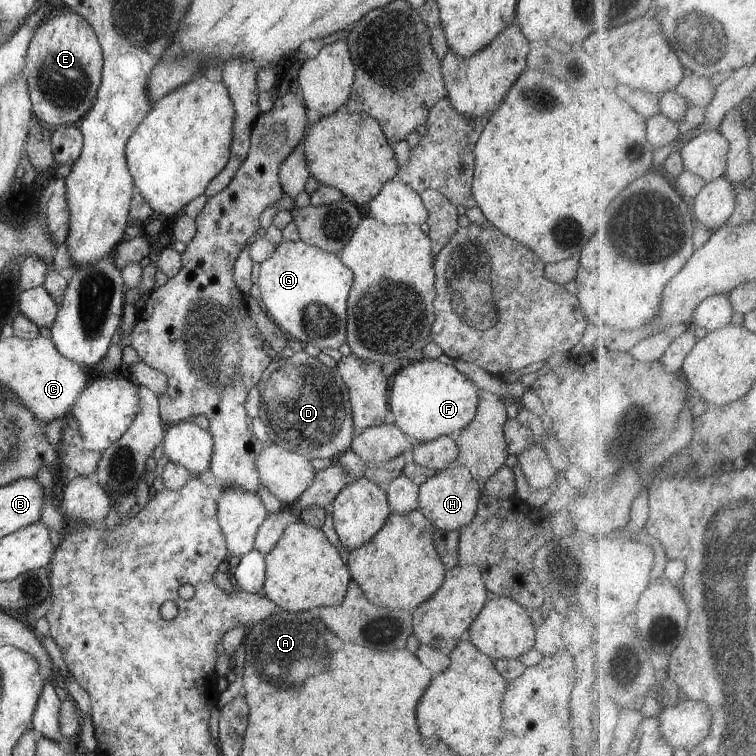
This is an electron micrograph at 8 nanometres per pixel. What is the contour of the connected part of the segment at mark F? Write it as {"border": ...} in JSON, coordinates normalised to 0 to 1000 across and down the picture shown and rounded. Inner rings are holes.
{"border":[[[556,474],[526,488],[520,496],[520,512],[516,508],[513,524],[513,537],[521,550],[520,561],[534,574],[545,577],[550,587],[569,585],[582,575],[602,575],[606,569],[624,558],[631,544],[635,516],[602,484],[587,483],[577,475]]]}

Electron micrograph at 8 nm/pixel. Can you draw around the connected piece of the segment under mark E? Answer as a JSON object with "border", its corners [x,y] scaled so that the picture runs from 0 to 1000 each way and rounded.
{"border":[[[98,16],[65,22],[49,37],[36,63],[32,102],[37,110],[44,153],[63,169],[101,165],[123,142],[136,91],[136,66],[116,28]]]}

